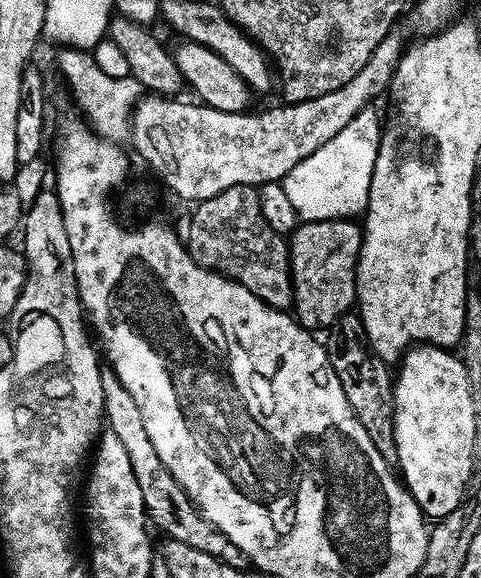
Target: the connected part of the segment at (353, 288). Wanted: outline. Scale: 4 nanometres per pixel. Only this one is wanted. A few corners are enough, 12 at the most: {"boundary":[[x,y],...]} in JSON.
{"boundary":[[306,222],[289,246],[308,331],[354,310],[364,230]]}

